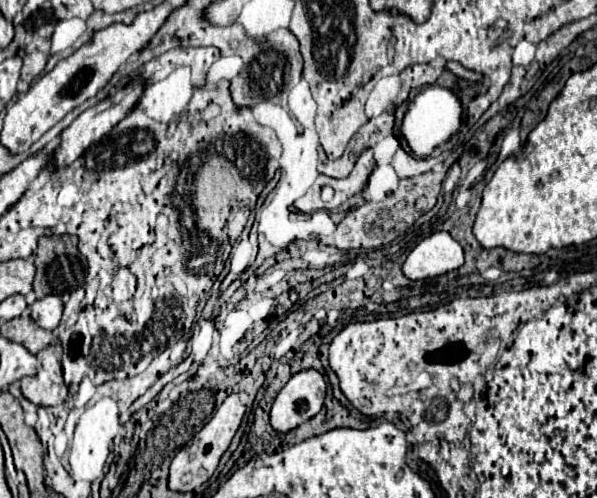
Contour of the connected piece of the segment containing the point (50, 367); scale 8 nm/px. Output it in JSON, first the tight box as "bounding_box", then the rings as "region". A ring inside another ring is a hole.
{"bounding_box":[21,344,69,406],"region":[[[59,344],[47,346],[45,350],[41,350],[41,354],[37,354],[37,360],[39,360],[37,374],[21,380],[23,396],[29,402],[37,406],[57,406],[65,402],[69,390],[63,382],[61,354],[63,350]]]}

